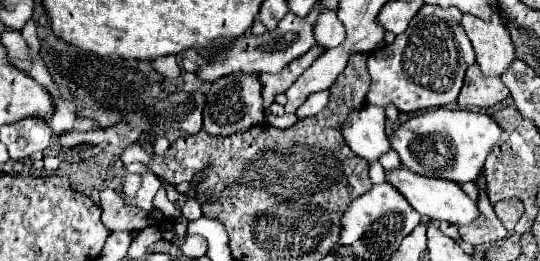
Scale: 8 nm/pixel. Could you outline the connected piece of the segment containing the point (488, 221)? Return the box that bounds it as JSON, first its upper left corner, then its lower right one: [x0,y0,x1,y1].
[460,174,508,244]

